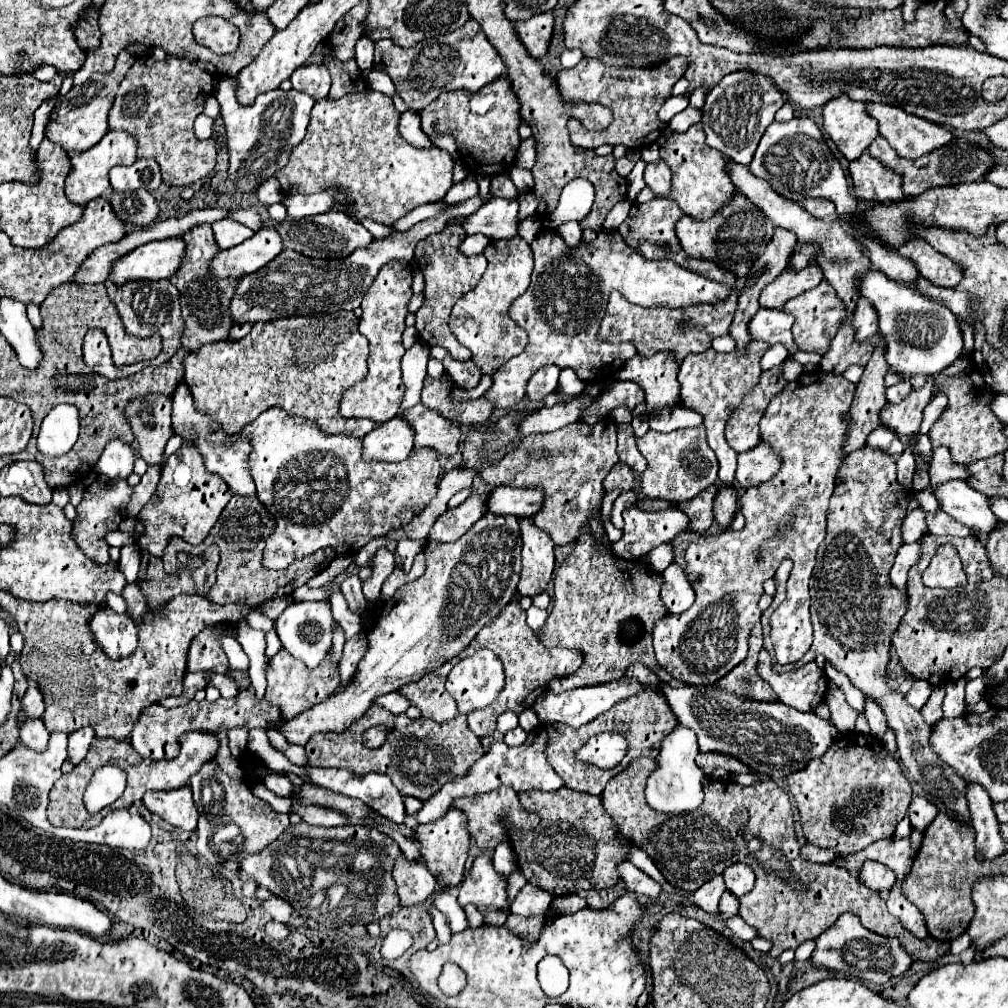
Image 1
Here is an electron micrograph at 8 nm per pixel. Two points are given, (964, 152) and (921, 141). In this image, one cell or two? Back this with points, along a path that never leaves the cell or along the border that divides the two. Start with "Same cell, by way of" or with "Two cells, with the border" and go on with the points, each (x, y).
Two cells, with the border (879, 135), (884, 137), (901, 157), (908, 160), (920, 159), (923, 155), (932, 153), (935, 149), (943, 148), (957, 138)

